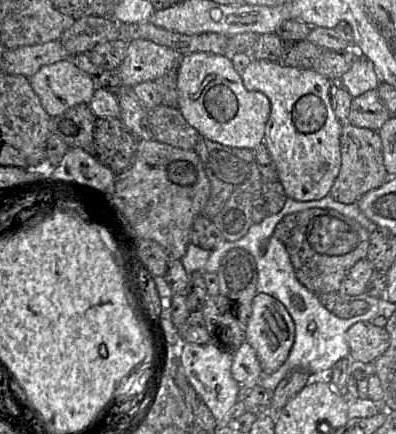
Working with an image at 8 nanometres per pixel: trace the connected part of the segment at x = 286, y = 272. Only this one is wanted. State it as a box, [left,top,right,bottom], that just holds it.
[181,195,380,391]

